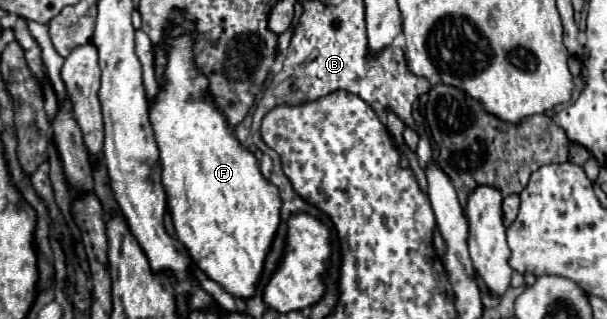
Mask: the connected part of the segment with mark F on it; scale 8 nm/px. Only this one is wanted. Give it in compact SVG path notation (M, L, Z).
M165 34L165 44L171 46L169 64L165 70L167 86L159 88L157 102L151 106L149 118L161 152L167 208L173 216L177 238L193 256L197 268L203 270L207 278L217 282L233 298L249 300L255 296L259 278L263 274L265 258L271 250L277 228L281 224L279 190L263 178L255 156L249 150L241 148L237 138L229 132L225 116L217 112L213 98L207 94L209 82L205 80L205 76L197 72L193 64L191 36L185 34L179 38L171 38Z

